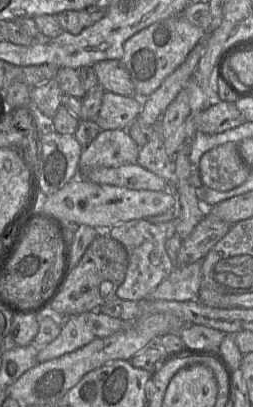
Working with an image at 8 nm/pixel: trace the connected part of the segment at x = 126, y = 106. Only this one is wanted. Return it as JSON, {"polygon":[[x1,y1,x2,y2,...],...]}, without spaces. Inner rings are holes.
{"polygon":[[105,91,102,105,95,118,101,130,125,129,136,120,141,111,141,98]]}

